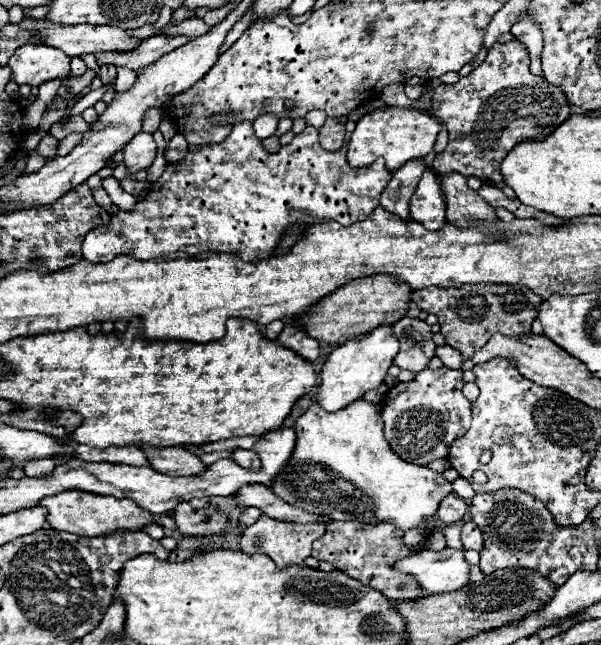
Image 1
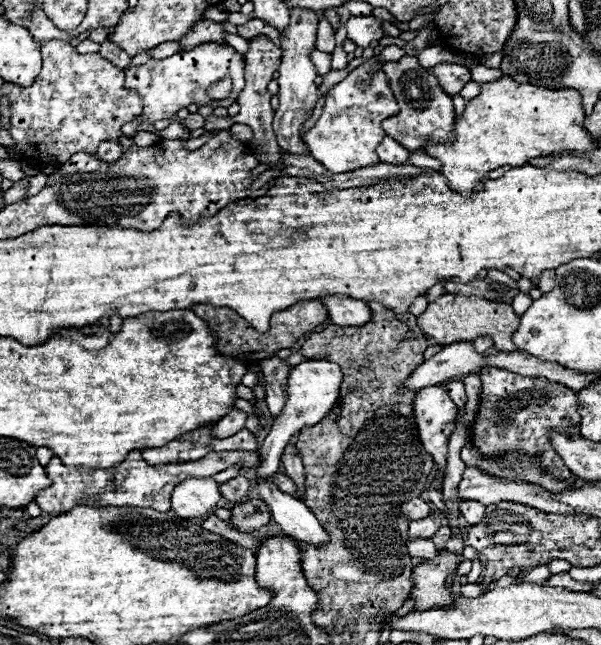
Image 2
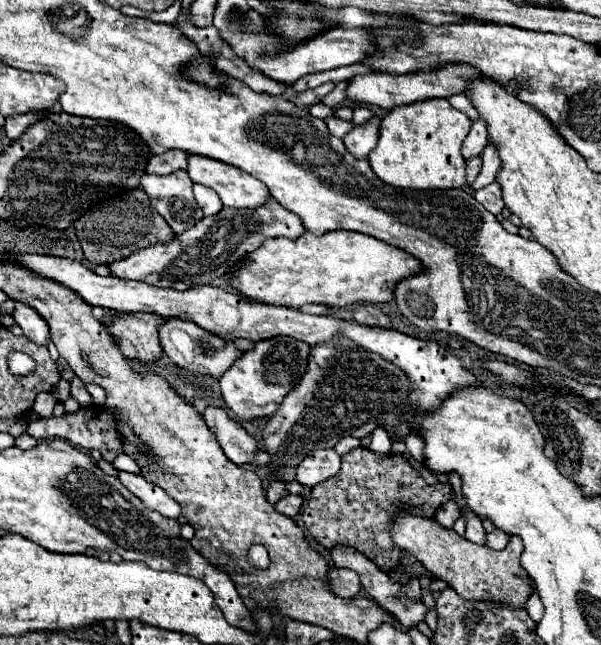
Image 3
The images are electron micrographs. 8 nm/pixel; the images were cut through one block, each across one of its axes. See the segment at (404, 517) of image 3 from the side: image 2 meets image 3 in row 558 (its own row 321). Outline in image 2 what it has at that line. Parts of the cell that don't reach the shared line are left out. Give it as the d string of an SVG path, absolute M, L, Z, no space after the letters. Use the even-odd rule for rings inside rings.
M444 294L436 302L432 302L424 314L418 316L418 326L440 346L454 342L474 342L480 336L490 336L496 340L494 346L500 352L516 352L512 344L512 332L516 332L516 328L520 326L520 318L514 314L510 304L498 304L478 296Z

